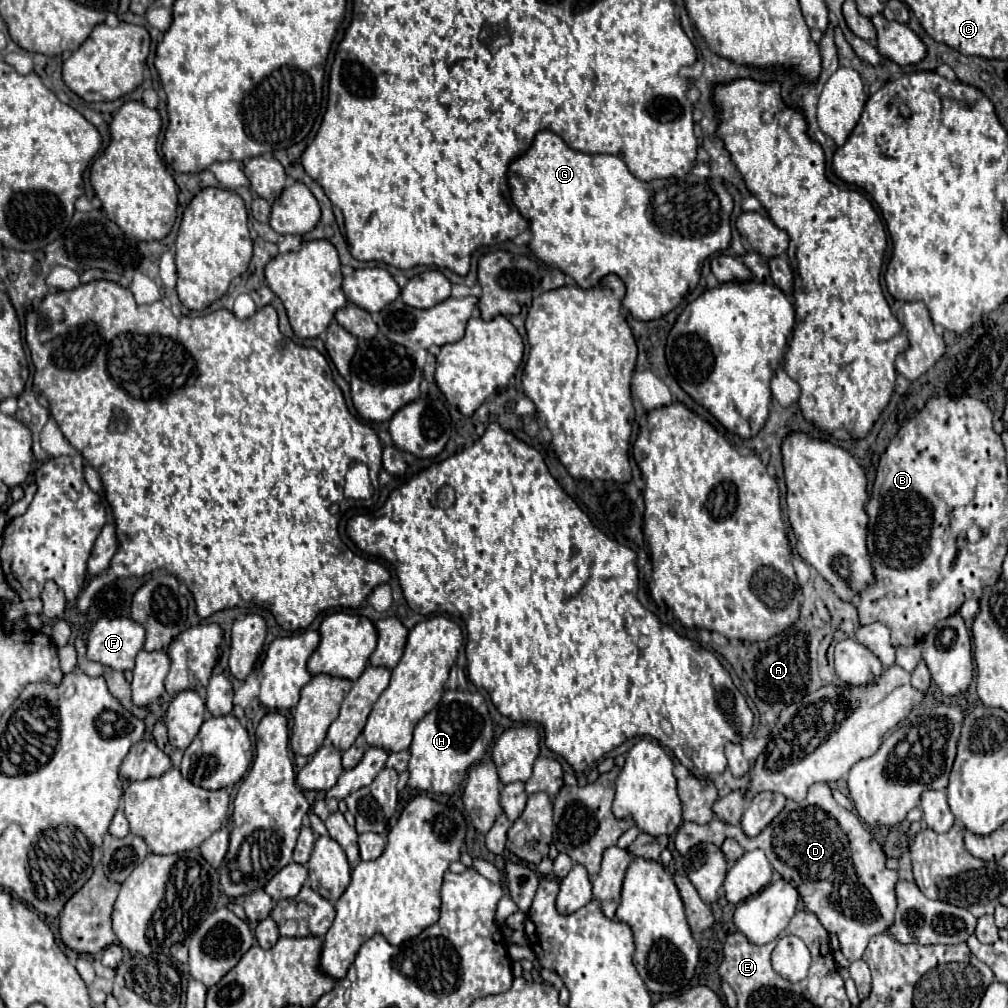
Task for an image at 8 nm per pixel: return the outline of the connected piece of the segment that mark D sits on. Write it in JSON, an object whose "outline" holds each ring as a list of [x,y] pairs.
{"outline":[[[825,783],[811,785],[803,803],[787,801],[785,809],[755,839],[747,839],[741,827],[727,827],[719,819],[705,825],[685,821],[675,833],[673,845],[679,855],[685,855],[699,843],[721,845],[725,837],[737,839],[745,851],[753,851],[751,847],[765,851],[775,871],[797,887],[805,907],[817,915],[829,933],[839,937],[841,951],[849,961],[861,959],[873,935],[887,933],[895,917],[895,883],[899,879],[913,879],[909,851],[901,855],[899,871],[887,869],[885,855],[873,833],[853,811],[847,811],[833,799]]]}

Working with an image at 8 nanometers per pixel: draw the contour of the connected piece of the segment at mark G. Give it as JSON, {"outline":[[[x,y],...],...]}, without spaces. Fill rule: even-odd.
{"outline":[[[541,131],[541,133],[537,133],[535,141],[527,149],[527,153],[523,153],[519,159],[515,159],[515,163],[511,163],[511,167],[509,167],[509,187],[511,187],[511,197],[513,197],[515,207],[521,211],[523,217],[527,217],[531,221],[531,231],[533,231],[533,239],[529,243],[531,251],[541,261],[559,267],[567,277],[571,277],[583,289],[597,287],[601,283],[601,279],[605,279],[607,275],[617,275],[625,283],[625,287],[627,287],[627,293],[625,293],[625,299],[623,299],[623,307],[635,319],[639,319],[639,321],[659,319],[659,317],[667,315],[669,311],[673,311],[679,303],[683,303],[685,297],[687,297],[687,293],[697,287],[703,263],[711,255],[725,251],[729,247],[729,243],[731,243],[733,197],[731,197],[731,193],[725,189],[725,185],[719,179],[701,179],[701,177],[689,173],[683,179],[641,181],[635,175],[631,175],[631,171],[627,169],[627,165],[623,163],[623,159],[619,159],[617,155],[589,155],[589,153],[575,151],[559,135],[555,135],[553,131]]]}

